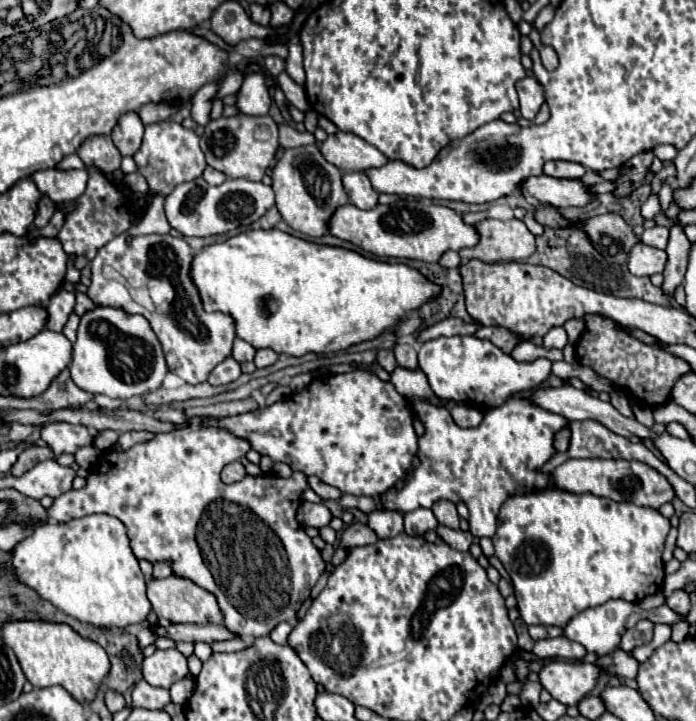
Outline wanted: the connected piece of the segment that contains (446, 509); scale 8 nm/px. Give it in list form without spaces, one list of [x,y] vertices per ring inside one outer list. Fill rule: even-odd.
[[[440,500],[440,502],[436,502],[432,506],[432,512],[434,512],[434,516],[438,518],[440,524],[444,524],[448,528],[454,528],[454,530],[460,528],[460,516],[456,512],[456,504],[446,502],[446,500]]]

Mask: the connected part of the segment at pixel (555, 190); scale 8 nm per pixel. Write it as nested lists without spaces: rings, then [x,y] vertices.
[[[530,176],[520,184],[522,194],[534,196],[540,204],[554,208],[586,206],[592,198],[580,180],[560,180],[552,176]]]

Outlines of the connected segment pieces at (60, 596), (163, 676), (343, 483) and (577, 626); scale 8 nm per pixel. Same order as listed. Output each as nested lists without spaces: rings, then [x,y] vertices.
[[[92,514],[92,516],[72,520],[68,524],[38,526],[32,532],[32,536],[22,540],[14,548],[12,566],[16,568],[22,582],[34,588],[42,598],[50,600],[58,610],[96,628],[112,630],[112,628],[126,628],[132,624],[140,624],[146,620],[146,616],[152,610],[150,600],[146,598],[144,574],[140,572],[138,560],[130,550],[126,528],[114,516]]]
[[[176,648],[156,650],[142,662],[142,674],[148,684],[170,688],[174,682],[188,676],[188,662]]]
[[[356,370],[312,380],[290,400],[242,416],[210,418],[208,424],[228,428],[232,434],[246,438],[256,452],[270,456],[274,462],[286,462],[292,470],[300,470],[306,476],[318,476],[322,482],[340,488],[344,494],[380,496],[406,474],[414,460],[418,436],[412,428],[412,416],[410,402],[400,396],[390,382],[378,380],[378,376],[368,370]]]
[[[610,600],[602,606],[596,606],[596,608],[588,608],[580,614],[576,614],[566,626],[564,626],[564,636],[568,640],[574,640],[578,644],[582,644],[588,652],[596,652],[600,656],[604,654],[610,654],[618,648],[620,644],[620,638],[624,634],[624,630],[632,628],[638,620],[644,618],[644,610],[638,606],[638,604],[632,604],[632,602],[624,602],[624,600]]]

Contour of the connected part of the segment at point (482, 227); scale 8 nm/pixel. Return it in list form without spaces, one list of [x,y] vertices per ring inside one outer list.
[[[486,218],[476,224],[476,232],[480,232],[480,240],[472,248],[462,248],[458,254],[466,260],[482,260],[488,264],[494,262],[510,262],[524,260],[534,250],[534,234],[526,228],[522,220],[492,220]]]

